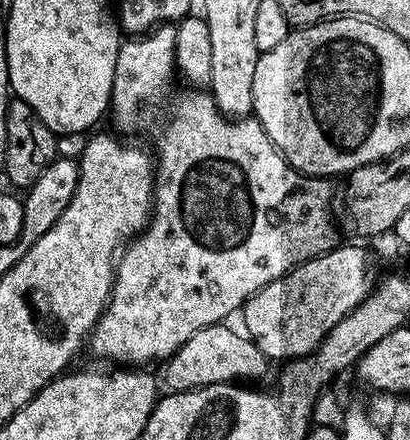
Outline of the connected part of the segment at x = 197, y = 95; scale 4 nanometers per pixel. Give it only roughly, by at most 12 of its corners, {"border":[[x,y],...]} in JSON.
{"border":[[177,25],[122,40],[157,124],[149,224],[87,349],[164,362],[336,249],[333,185],[256,117],[173,93]]}

